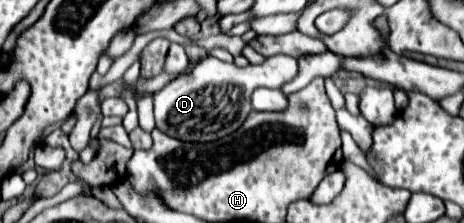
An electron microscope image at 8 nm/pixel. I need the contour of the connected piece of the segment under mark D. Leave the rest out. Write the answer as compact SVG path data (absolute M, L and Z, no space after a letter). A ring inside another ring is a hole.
M285 54L267 58L259 66L237 68L213 56L201 58L193 68L171 80L163 90L153 94L157 128L165 134L181 134L185 142L213 142L235 132L249 114L249 96L257 86L279 88L297 74L297 60ZM215 88L215 100L213 100Z

